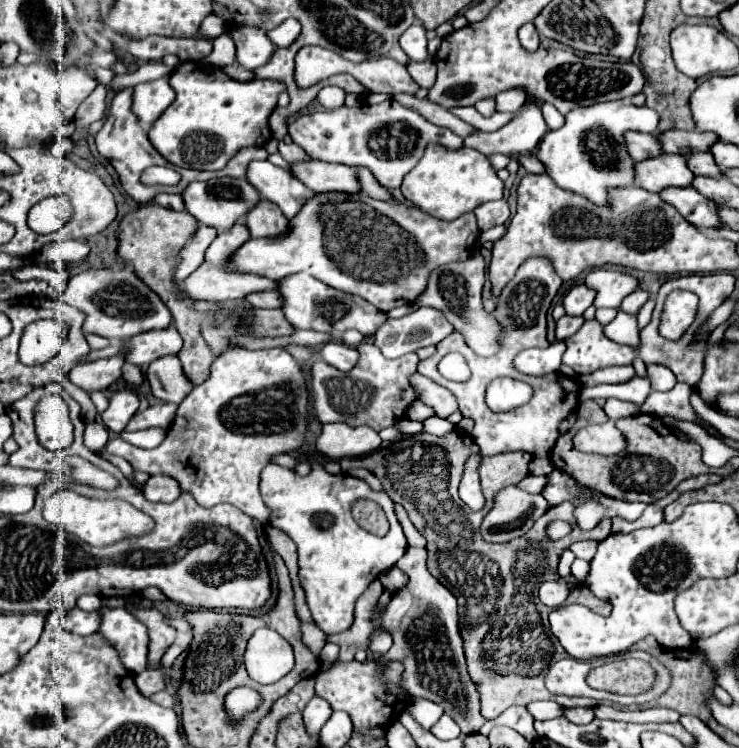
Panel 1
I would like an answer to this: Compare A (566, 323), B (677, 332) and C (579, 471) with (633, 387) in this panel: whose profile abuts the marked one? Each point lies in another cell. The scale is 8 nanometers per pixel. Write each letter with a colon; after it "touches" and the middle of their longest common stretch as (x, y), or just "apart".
A: apart
B: apart
C: touches (587, 400)

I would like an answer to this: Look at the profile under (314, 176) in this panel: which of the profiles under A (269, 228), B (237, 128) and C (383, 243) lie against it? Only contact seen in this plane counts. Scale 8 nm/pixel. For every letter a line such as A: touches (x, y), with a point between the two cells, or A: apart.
A: apart
B: apart
C: touches (339, 191)

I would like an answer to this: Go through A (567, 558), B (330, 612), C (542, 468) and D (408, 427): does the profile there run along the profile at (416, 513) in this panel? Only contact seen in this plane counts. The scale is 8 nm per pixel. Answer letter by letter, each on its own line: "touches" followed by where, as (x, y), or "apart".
A: touches (558, 561)
B: touches (388, 495)
C: touches (529, 465)
D: touches (414, 434)

